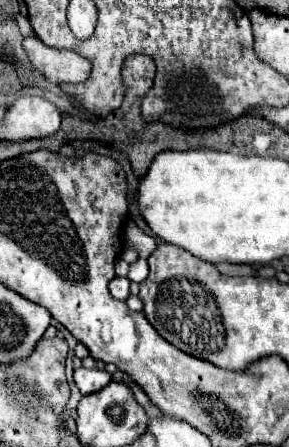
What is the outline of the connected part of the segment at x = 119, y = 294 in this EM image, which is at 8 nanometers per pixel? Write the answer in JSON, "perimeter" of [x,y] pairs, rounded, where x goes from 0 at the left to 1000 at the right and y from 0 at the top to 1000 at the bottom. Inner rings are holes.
{"perimeter":[[[391,622],[391,631],[377,631],[377,649],[398,671],[439,671],[446,667],[446,626],[439,622]]]}

